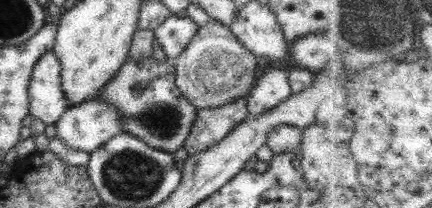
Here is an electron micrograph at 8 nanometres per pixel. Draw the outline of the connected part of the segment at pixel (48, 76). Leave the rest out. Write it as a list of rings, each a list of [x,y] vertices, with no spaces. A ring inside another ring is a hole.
[[[51,51],[33,66],[27,88],[28,113],[44,124],[54,124],[68,107],[60,88],[60,67]]]

